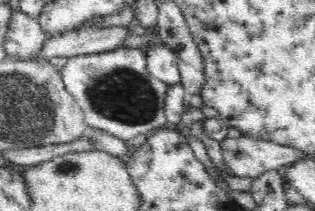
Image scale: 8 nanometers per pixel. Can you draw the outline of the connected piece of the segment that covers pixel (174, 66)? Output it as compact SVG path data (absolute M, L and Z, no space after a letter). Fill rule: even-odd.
M155 42L145 49L145 57L152 76L168 84L181 82L178 55L168 46Z

